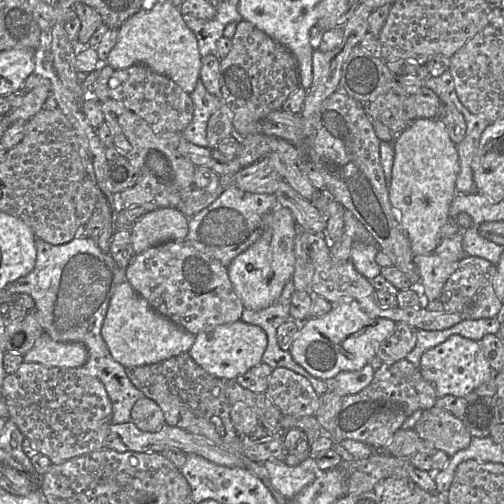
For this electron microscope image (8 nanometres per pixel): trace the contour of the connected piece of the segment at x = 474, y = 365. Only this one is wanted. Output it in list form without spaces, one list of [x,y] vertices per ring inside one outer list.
[[[451,335],[443,343],[425,351],[420,359],[419,371],[434,387],[438,398],[446,395],[467,396],[495,373],[486,360],[479,342],[460,335]]]

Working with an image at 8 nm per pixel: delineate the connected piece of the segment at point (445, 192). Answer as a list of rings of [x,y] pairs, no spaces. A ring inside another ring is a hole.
[[[419,118],[401,133],[395,133],[395,150],[392,177],[388,184],[389,199],[400,216],[412,252],[417,255],[432,254],[440,242],[440,230],[449,218],[449,207],[456,196],[455,183],[459,173],[459,158],[456,145],[451,141],[445,126],[436,119]]]

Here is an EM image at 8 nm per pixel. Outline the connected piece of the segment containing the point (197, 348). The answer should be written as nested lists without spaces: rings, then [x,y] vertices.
[[[238,320],[196,334],[188,354],[210,375],[221,380],[235,380],[262,362],[267,342],[267,334],[260,326]]]

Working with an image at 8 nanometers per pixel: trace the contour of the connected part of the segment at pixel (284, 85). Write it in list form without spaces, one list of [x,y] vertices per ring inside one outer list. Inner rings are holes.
[[[244,20],[236,24],[232,49],[220,60],[220,71],[221,97],[232,112],[233,129],[239,138],[258,133],[258,123],[270,112],[281,110],[285,101],[299,88],[298,66],[292,53],[252,23]]]

